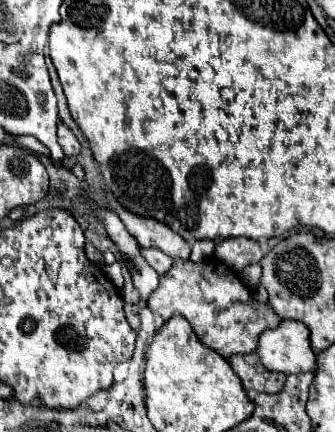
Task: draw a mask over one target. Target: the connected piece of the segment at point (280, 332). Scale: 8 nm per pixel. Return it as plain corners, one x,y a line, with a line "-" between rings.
284,320
278,328
266,330
260,336
256,354
272,372
298,374
316,368
316,356
310,348
310,330
298,320

